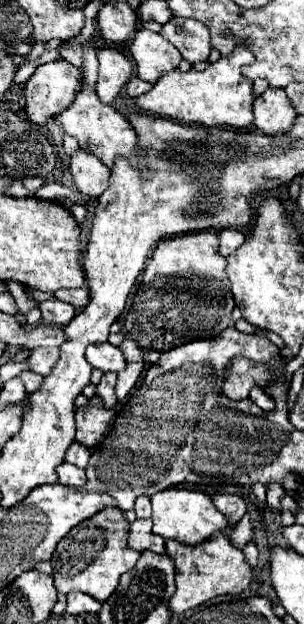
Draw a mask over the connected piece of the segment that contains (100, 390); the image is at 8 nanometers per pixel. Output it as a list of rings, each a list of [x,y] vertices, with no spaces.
[[[105,372],[101,382],[97,384],[97,396],[103,400],[103,406],[109,410],[117,404],[117,396],[115,396],[115,380],[117,380],[117,374],[113,372]]]

